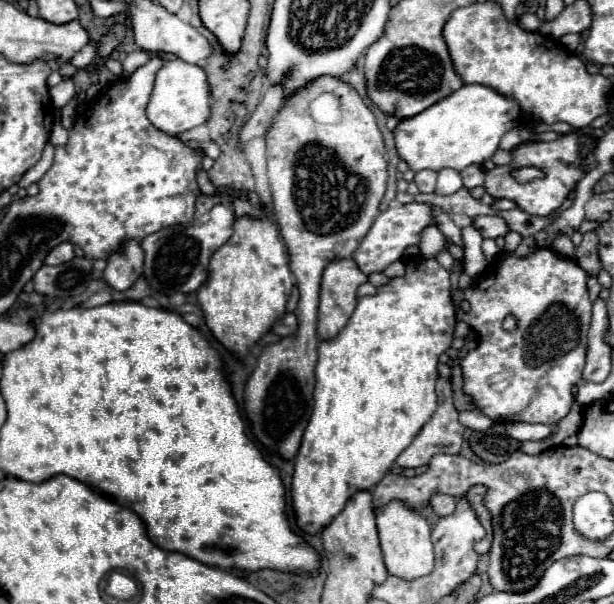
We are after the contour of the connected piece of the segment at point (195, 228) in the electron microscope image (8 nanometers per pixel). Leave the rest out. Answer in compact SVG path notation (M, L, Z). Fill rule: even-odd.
M199 195L195 207L197 213L195 219L189 223L189 227L185 225L167 227L153 235L147 235L141 241L141 247L145 251L143 277L147 279L149 287L159 293L171 295L173 291L181 291L181 293L197 291L199 285L207 279L209 257L217 247L221 247L231 237L235 213L229 195L215 195L215 197Z

